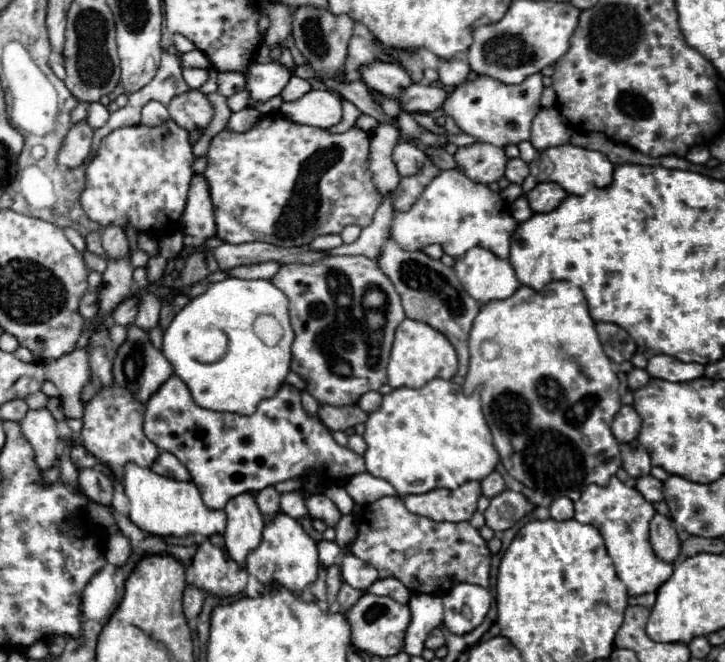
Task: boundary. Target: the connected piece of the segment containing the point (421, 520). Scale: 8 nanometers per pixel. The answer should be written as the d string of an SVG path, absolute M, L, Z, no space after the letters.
M385 496L369 506L365 506L357 514L357 528L359 534L355 542L349 546L349 552L355 554L359 560L377 568L379 578L399 578L411 592L415 594L445 594L459 582L489 586L489 570L491 570L491 552L487 542L481 538L479 530L475 530L469 522L435 522L425 516L417 516L409 512L401 498Z

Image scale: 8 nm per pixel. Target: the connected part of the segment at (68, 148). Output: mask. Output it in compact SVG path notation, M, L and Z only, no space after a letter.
M87 120L77 122L67 136L65 146L61 148L59 164L71 166L71 168L81 166L91 154L91 138L93 138L93 128L87 124Z

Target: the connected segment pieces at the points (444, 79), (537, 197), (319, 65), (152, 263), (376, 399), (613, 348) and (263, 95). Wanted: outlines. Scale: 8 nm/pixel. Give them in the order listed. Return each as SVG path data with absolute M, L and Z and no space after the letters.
M457 56L453 60L439 60L437 74L439 74L439 82L443 86L455 88L465 80L465 76L469 74L469 68L467 68L465 60L461 56Z
M541 182L531 192L527 192L527 200L533 212L551 212L565 198L567 198L567 192L555 182Z
M299 6L293 14L293 40L301 54L311 62L311 68L323 78L335 78L341 74L345 56L347 56L347 42L353 36L353 20L347 14L331 14L327 8L319 10L315 6Z
M161 254L151 256L151 258L149 258L149 264L147 264L147 276L149 276L149 282L155 284L157 280L161 280L165 268L167 268L167 260L165 260Z
M367 392L367 394L363 394L361 398L359 398L359 402L357 402L357 406L361 408L361 410L365 410L365 412L375 412L379 406L381 406L381 394L379 392Z
M599 322L597 324L597 332L599 332L601 344L605 348L605 354L613 362L631 360L631 356L635 354L637 346L635 346L633 338L621 326L611 324L611 322Z
M253 62L249 66L249 78L247 78L251 106L281 94L281 90L287 86L291 76L293 76L293 70L289 70L281 62L267 62L267 64Z

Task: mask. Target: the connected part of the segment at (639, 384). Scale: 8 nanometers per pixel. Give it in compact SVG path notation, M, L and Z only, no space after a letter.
M633 368L629 374L627 374L627 382L629 382L629 388L631 390L639 390L639 388L643 388L647 382L649 382L649 374L645 372L645 370L641 370L641 368Z

